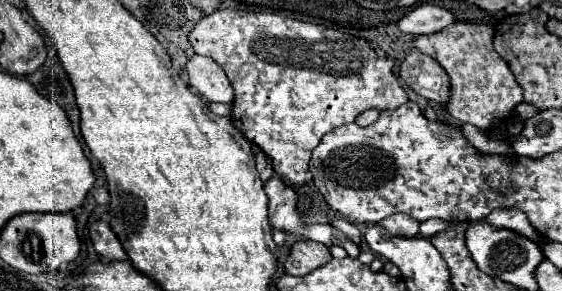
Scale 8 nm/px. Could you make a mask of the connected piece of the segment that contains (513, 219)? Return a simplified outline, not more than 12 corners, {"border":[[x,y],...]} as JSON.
{"border":[[519,207],[495,209],[487,221],[523,233],[537,243],[543,237],[525,221]]}

